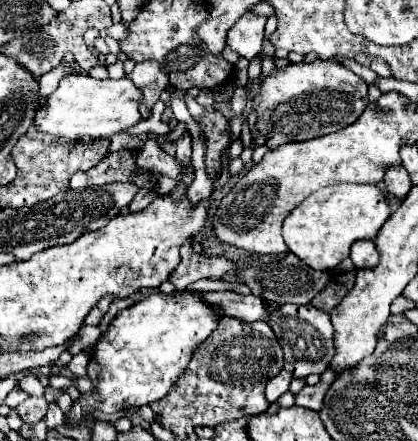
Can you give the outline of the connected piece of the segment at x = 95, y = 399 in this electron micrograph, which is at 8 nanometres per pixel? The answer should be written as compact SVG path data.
M189 289L173 297L153 293L119 311L89 359L87 373L95 383L95 393L81 395L81 399L73 403L67 423L79 423L81 413L93 413L93 409L115 413L123 409L123 405L141 407L165 397L177 383L177 377L185 373L193 349L215 331L219 319L221 315L205 301L203 293Z

